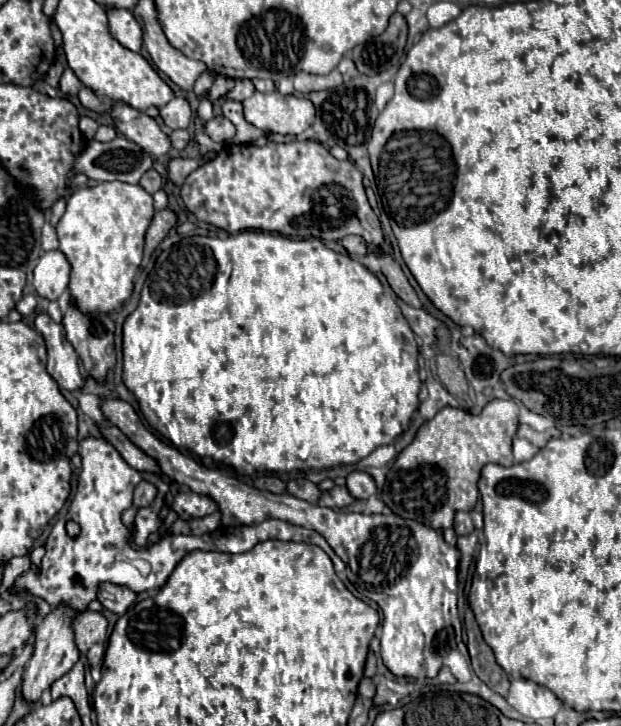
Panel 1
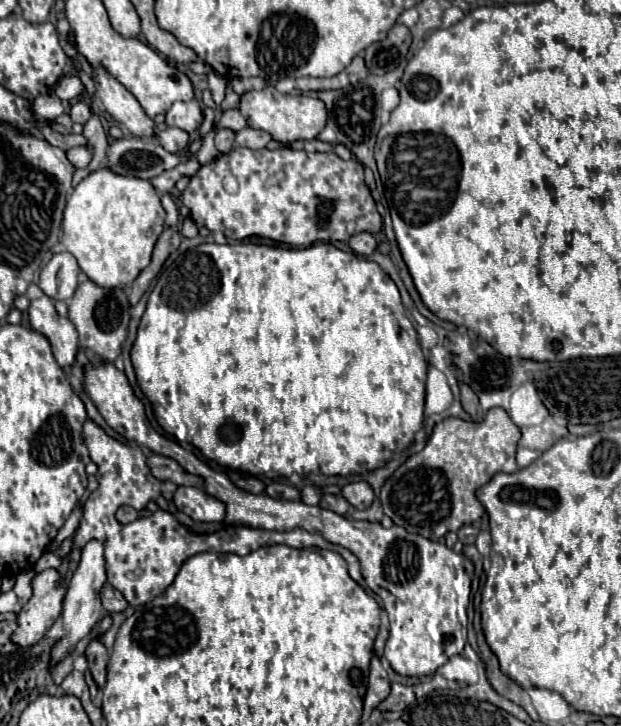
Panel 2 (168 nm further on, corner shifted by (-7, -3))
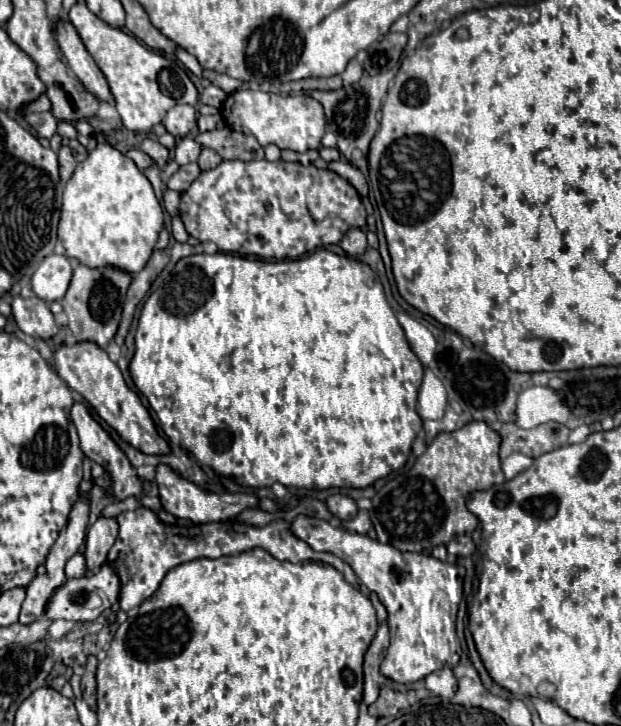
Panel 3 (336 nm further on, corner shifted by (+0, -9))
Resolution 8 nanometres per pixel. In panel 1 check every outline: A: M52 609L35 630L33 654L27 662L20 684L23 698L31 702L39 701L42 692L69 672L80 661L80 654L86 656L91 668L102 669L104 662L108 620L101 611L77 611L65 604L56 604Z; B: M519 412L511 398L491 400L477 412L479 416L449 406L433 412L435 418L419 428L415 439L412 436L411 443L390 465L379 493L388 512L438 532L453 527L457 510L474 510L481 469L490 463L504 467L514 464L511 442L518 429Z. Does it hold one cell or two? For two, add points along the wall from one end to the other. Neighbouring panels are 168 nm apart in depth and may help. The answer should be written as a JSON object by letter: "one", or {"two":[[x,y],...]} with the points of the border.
{"A":{"two":[[80,613],[76,614],[71,621],[74,642],[80,653]]},"B":"one"}

